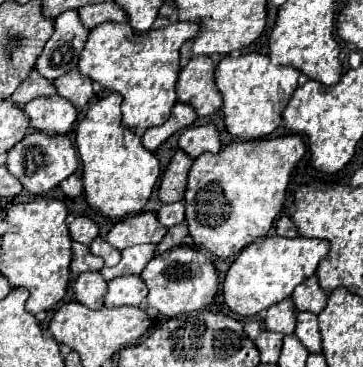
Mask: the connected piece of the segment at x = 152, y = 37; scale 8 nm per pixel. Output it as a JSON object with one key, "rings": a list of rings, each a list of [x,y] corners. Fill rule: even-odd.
{"rings":[[[103,23],[91,29],[89,39],[79,55],[79,73],[99,83],[111,93],[123,97],[123,121],[125,129],[143,133],[149,127],[161,125],[169,119],[173,105],[177,103],[175,83],[179,75],[179,49],[185,41],[197,35],[195,23],[171,23],[163,29],[151,29],[145,35],[133,35],[129,23]]]}

